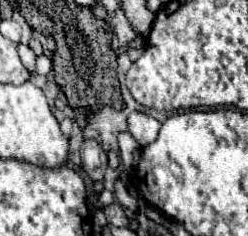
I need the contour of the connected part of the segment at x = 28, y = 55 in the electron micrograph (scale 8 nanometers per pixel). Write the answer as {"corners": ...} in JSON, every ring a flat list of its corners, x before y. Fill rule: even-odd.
{"corners":[[18,44,18,54,20,54,20,60,22,60,22,64,28,68,28,70,32,70,34,68,34,60,36,60,36,54,26,46,26,44]]}

